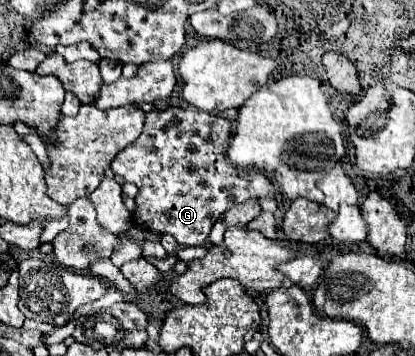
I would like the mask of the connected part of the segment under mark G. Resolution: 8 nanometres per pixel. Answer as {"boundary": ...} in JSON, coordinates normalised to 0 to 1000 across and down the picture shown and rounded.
{"boundary":[[[407,301],[402,312],[359,312],[349,323],[345,374],[292,424],[272,458],[272,486],[292,492],[301,508],[330,520],[335,542],[325,553],[325,593],[316,626],[345,649],[373,649],[383,660],[412,654],[436,694],[480,694],[499,683],[513,626],[571,570],[595,559],[629,559],[663,542],[663,520],[619,475],[581,475],[547,452],[547,396],[557,379],[557,346],[537,329],[508,323],[499,312],[460,301]]]}

